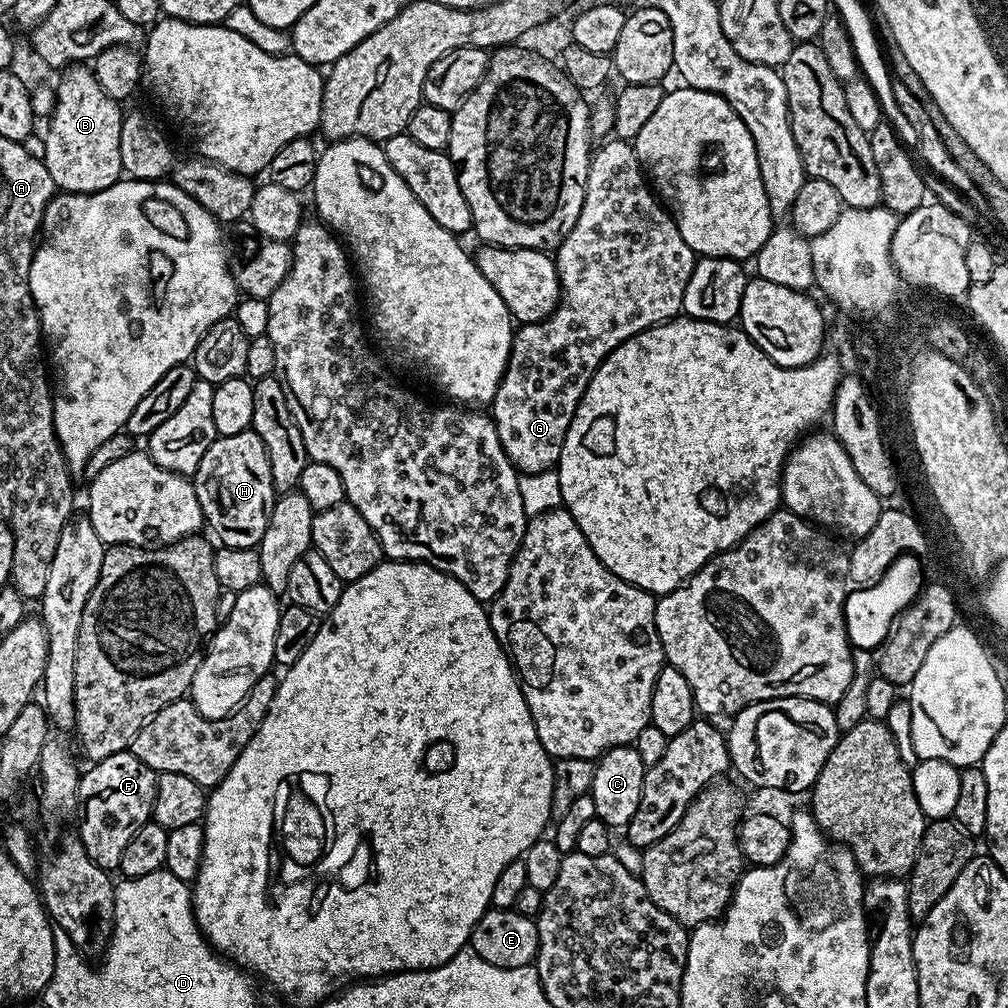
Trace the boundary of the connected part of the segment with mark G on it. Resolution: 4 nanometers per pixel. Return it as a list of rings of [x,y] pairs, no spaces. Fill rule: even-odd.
[[[552,315],[542,322],[521,324],[512,337],[512,349],[502,382],[490,405],[490,415],[496,424],[498,438],[505,454],[521,473],[547,472],[560,463],[562,446],[570,430],[578,402],[601,362],[605,352],[580,352],[580,340],[552,340]]]

